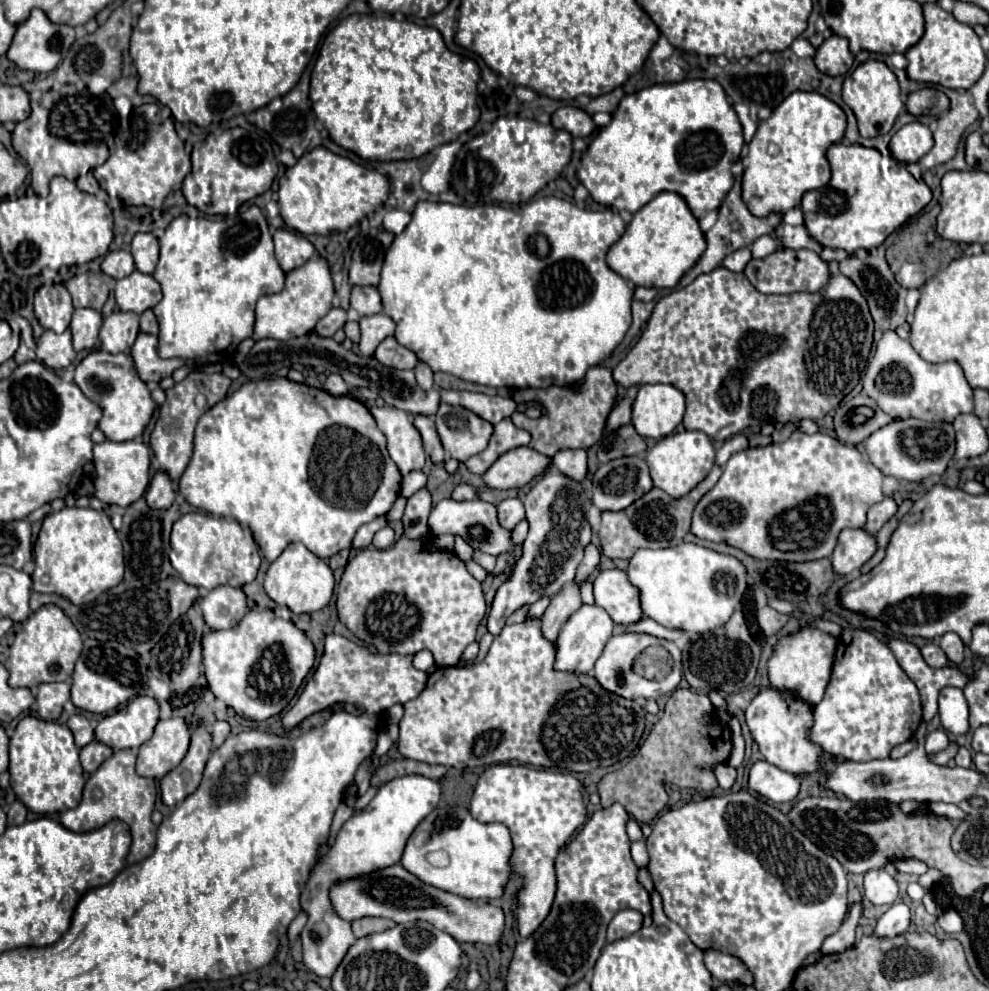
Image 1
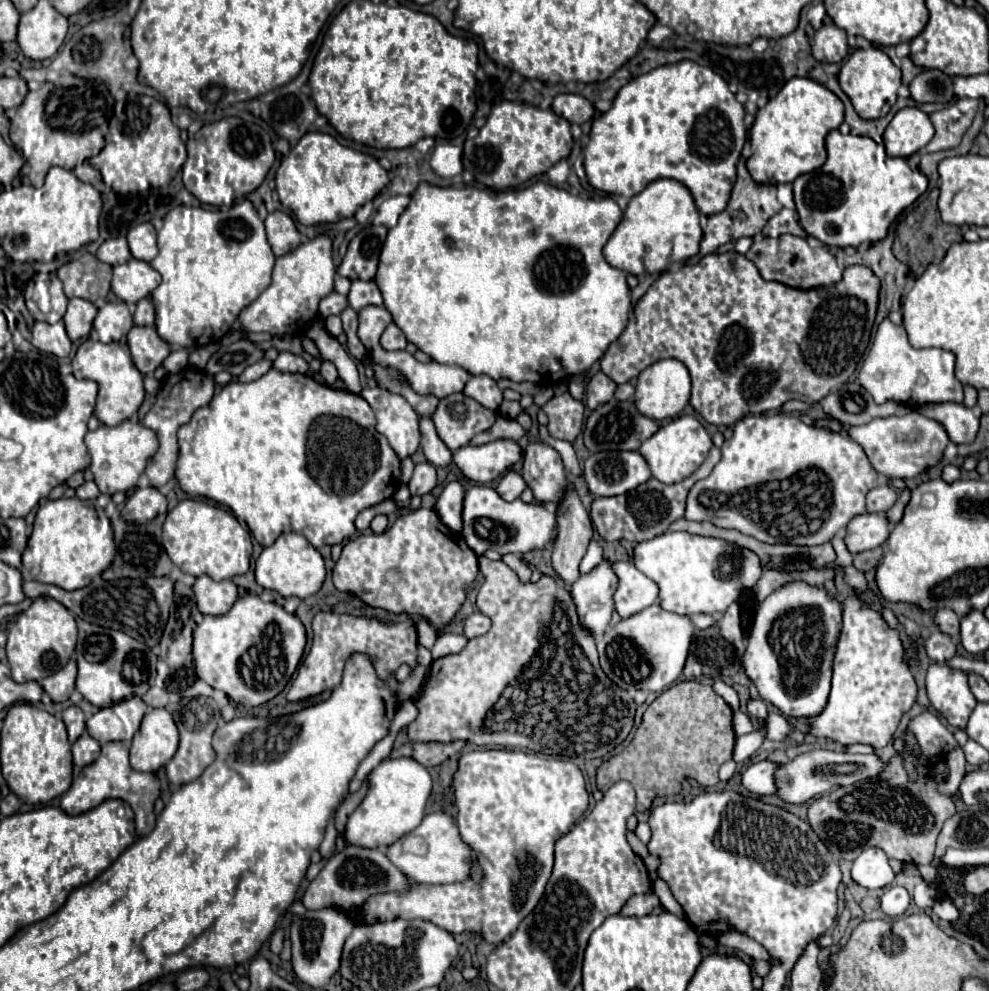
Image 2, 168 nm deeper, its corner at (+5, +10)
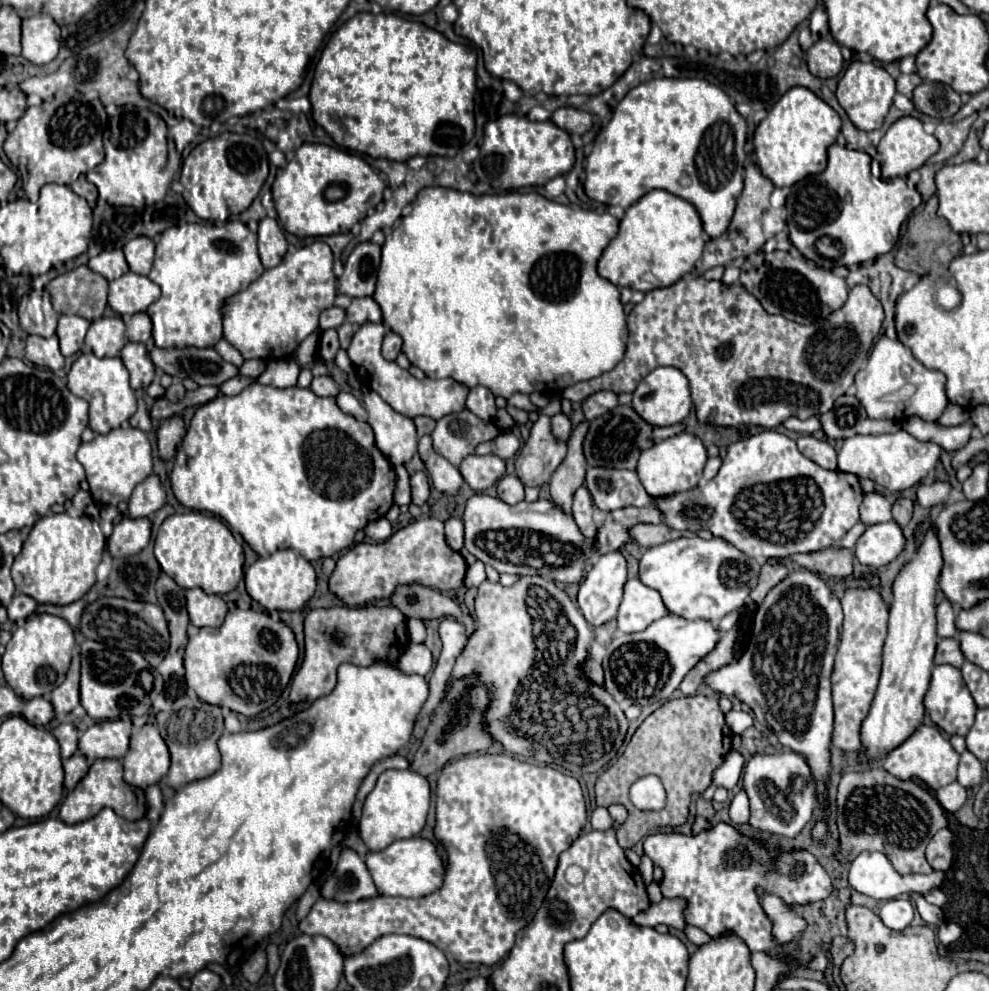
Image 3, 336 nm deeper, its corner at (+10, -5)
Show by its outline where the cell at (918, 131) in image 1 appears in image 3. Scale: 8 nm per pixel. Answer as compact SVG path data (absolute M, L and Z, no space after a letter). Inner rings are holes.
M904 116L896 120L878 144L878 160L884 178L906 176L920 168L938 150L938 140L926 134L922 122Z

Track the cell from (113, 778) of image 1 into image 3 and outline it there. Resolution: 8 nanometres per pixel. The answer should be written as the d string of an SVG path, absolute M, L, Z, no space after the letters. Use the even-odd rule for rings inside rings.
M94 760L94 764L90 766L88 774L78 782L78 786L68 792L66 800L60 806L60 820L66 824L78 824L84 822L88 818L94 818L102 808L112 808L114 812L118 812L118 816L136 822L140 818L144 818L144 792L136 790L134 786L126 784L122 778L122 762L120 760Z

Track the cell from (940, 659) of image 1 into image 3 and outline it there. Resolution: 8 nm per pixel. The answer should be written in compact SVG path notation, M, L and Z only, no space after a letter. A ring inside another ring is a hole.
M942 638L936 648L934 664L950 664L954 668L960 668L964 662L964 656L960 652L958 640L956 638Z

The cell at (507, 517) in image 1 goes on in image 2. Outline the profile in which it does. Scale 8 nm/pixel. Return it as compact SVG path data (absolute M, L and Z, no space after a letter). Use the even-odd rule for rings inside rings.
M509 471L509 473L505 473L505 477L499 481L499 485L497 485L497 493L499 493L505 501L513 501L515 497L519 497L519 495L523 493L525 487L527 487L527 485L525 485L521 473L517 473L517 471Z

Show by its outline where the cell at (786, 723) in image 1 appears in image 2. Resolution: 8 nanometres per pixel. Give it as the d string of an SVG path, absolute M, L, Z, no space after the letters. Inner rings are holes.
M751 699L747 707L749 707L749 715L753 719L759 719L761 721L761 729L763 729L765 719L767 719L767 707L765 707L765 703L761 699Z

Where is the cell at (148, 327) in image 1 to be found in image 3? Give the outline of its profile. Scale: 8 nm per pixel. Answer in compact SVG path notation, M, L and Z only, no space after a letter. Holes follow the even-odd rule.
M140 312L140 314L134 314L128 328L126 328L126 338L132 340L132 342L150 342L150 318L148 314Z

